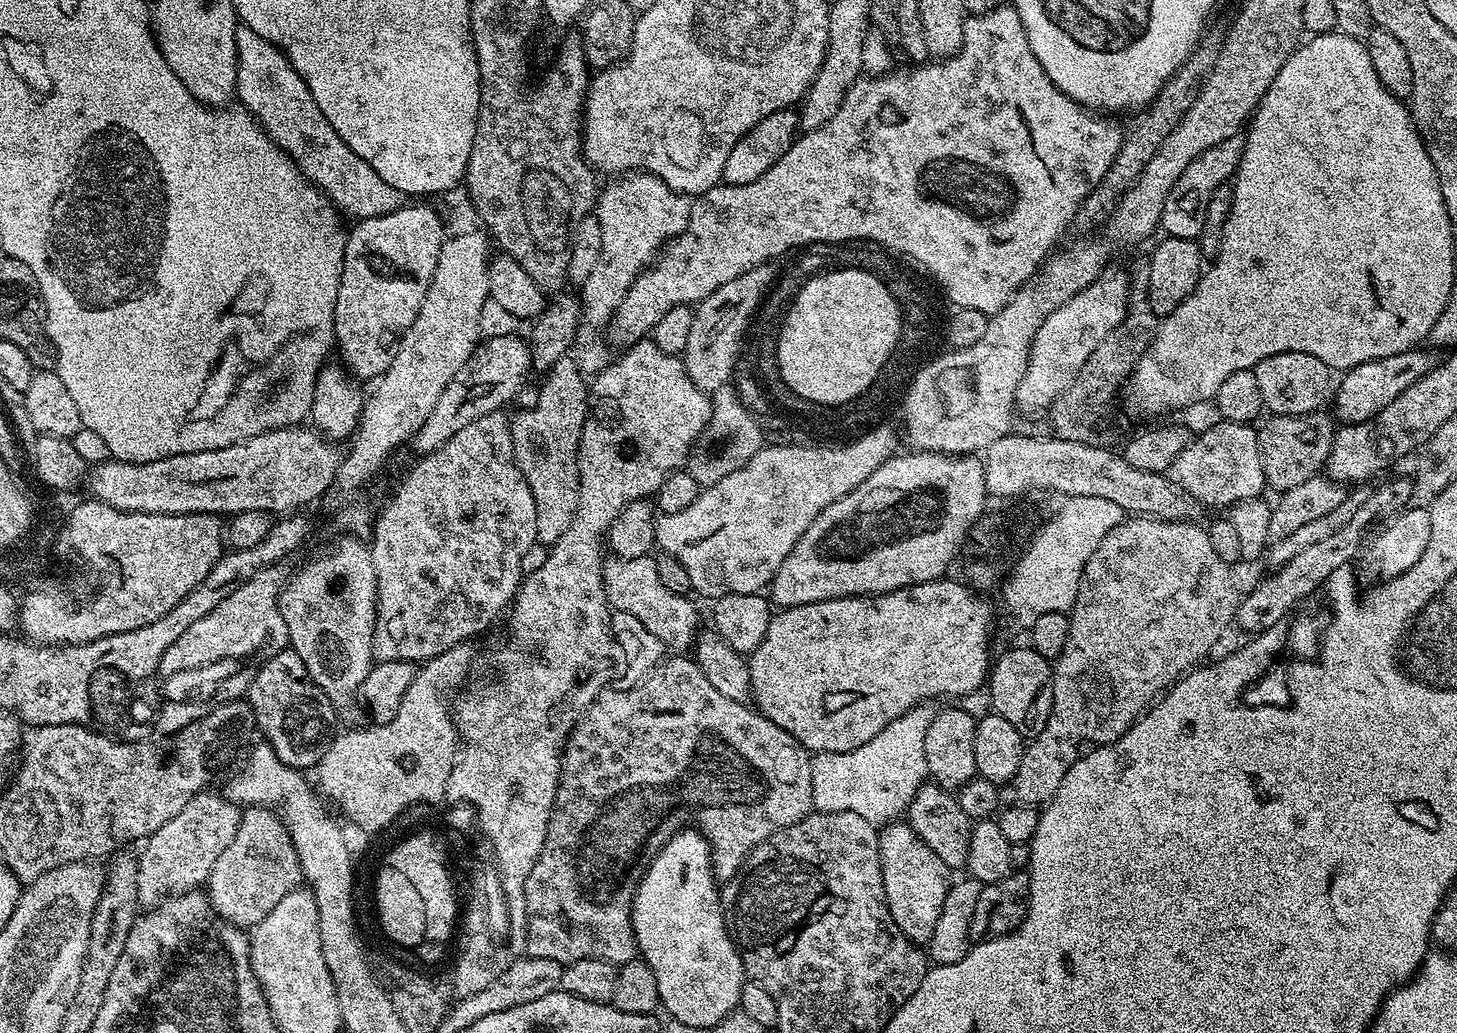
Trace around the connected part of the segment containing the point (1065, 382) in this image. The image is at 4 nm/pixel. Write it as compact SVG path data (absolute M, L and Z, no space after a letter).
M1105 274L1086 286L1086 290L1074 294L1070 302L1051 312L1032 339L1026 374L1022 374L1022 382L1018 382L1017 409L1021 413L1047 413L1052 403L1071 386L1074 378L1078 378L1082 366L1086 366L1086 358L1090 358L1101 342L1124 321L1129 307L1129 277Z

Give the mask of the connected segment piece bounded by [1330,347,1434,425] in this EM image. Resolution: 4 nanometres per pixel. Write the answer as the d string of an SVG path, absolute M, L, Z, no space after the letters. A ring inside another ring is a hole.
M1419 347L1411 348L1408 352L1394 354L1390 358L1378 358L1365 364L1359 364L1347 369L1340 380L1340 385L1335 385L1334 395L1331 397L1330 404L1336 407L1334 416L1341 425L1357 424L1366 422L1378 414L1378 410L1386 410L1406 386L1414 386L1418 378L1422 378L1434 366L1433 353L1420 352ZM1336 396L1336 397L1335 397ZM1340 419L1340 420L1339 420Z

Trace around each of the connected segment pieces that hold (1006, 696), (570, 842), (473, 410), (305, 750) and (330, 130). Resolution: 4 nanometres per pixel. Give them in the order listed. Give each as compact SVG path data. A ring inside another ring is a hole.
M1030 646L1012 648L997 660L995 657L986 681L986 691L992 700L991 711L1006 718L1020 736L1031 738L1042 734L1052 709L1052 664Z
M669 655L633 688L618 690L612 686L605 687L604 691L596 695L596 701L588 707L587 712L583 713L580 723L572 729L560 757L560 789L556 791L556 805L552 808L546 842L534 862L534 870L530 870L526 878L524 887L528 915L527 955L550 958L562 965L572 964L582 958L594 958L619 966L637 959L636 935L632 929L632 896L652 859L677 832L689 828L704 835L712 849L712 873L716 875L717 881L723 882L734 878L734 874L744 865L745 858L760 843L769 840L783 828L794 826L803 816L813 811L813 790L812 756L808 749L803 748L793 736L786 734L782 726L774 726L774 722L767 720L755 707L734 702L726 698L726 694L714 690L714 686L706 682L706 674L702 674L695 659L687 655Z
M523 335L503 336L502 338L487 338L477 343L472 357L450 378L446 390L442 390L434 410L430 410L430 418L422 422L422 426L412 437L411 447L417 448L417 453L432 452L442 442L446 442L458 430L470 426L478 418L491 412L501 411L516 396L516 391L528 380L528 372L533 371L532 350Z
M289 646L271 654L273 656L257 670L246 695L246 701L256 716L256 728L286 766L315 769L334 739L332 723L337 723L338 713L310 678L306 662L298 658L293 648Z
M243 26L236 30L235 99L260 121L270 139L295 160L300 171L345 217L352 216L353 221L378 218L405 203L403 192L394 190L390 182L382 182L382 178L374 174L374 166L366 166L366 162L338 138L338 130L326 122L326 114L318 110L314 94L310 94L306 82L302 82L283 50L266 42L262 34L254 34L254 30Z

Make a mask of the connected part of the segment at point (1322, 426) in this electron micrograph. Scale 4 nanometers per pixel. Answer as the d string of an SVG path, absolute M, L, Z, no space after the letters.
M1324 410L1301 416L1269 415L1268 421L1265 419L1259 425L1264 483L1269 489L1273 488L1273 493L1279 494L1306 482L1306 478L1317 475L1327 465L1337 429L1333 417L1329 413L1328 416Z

